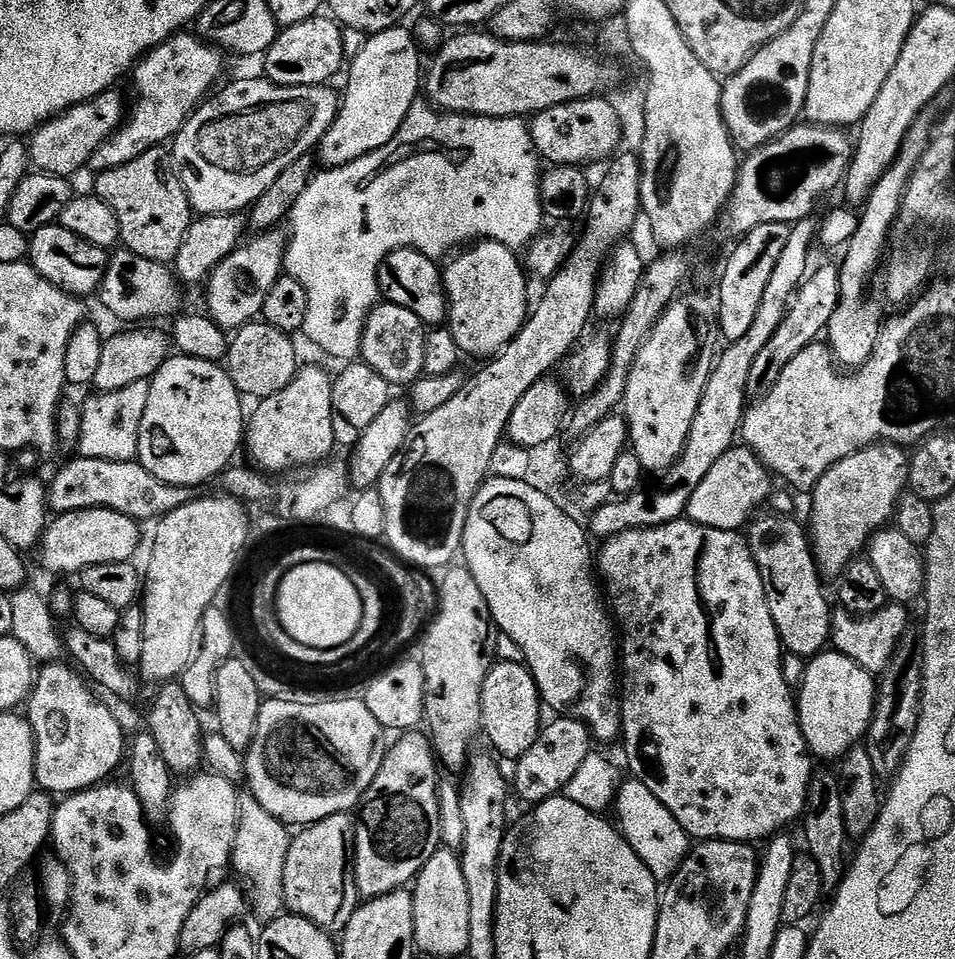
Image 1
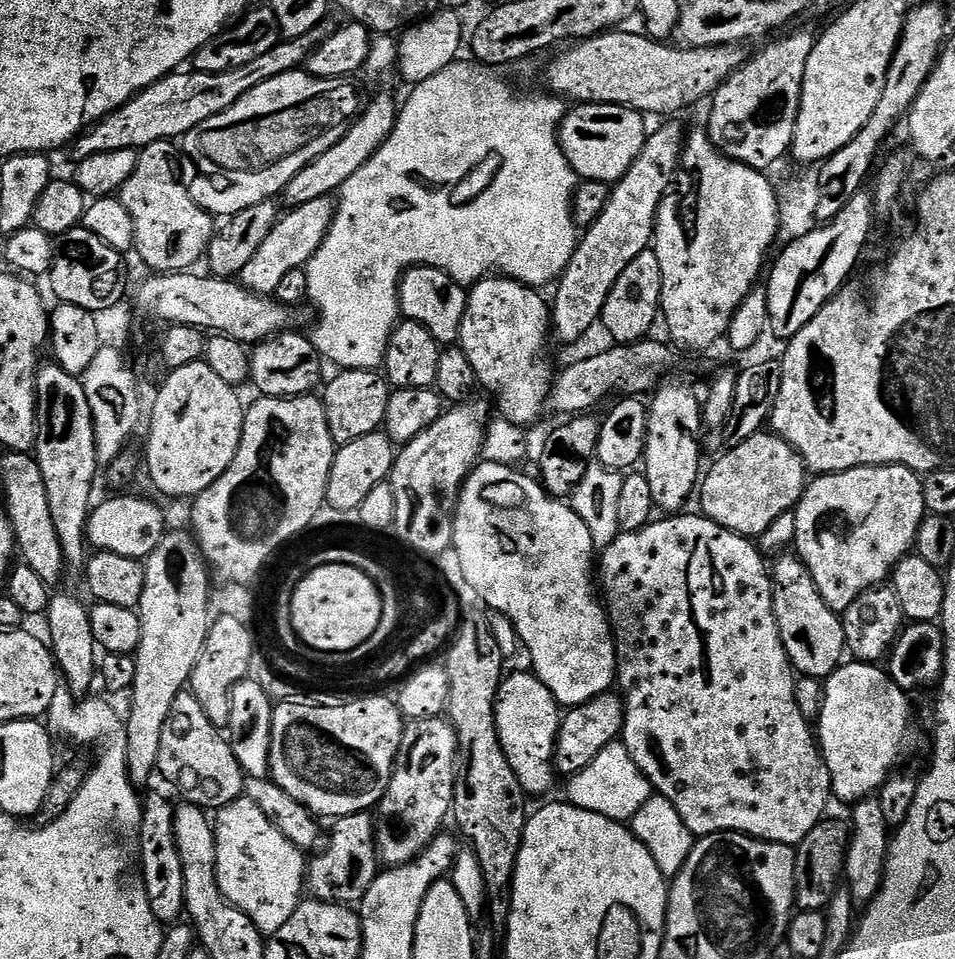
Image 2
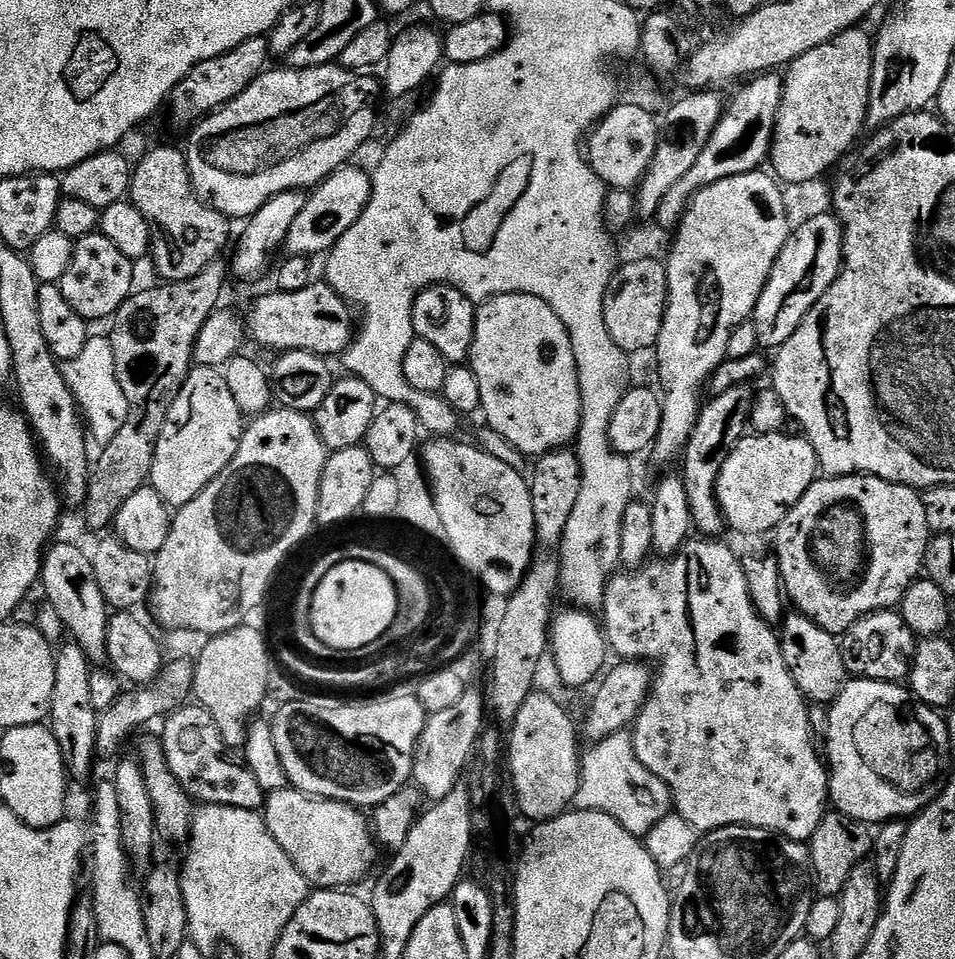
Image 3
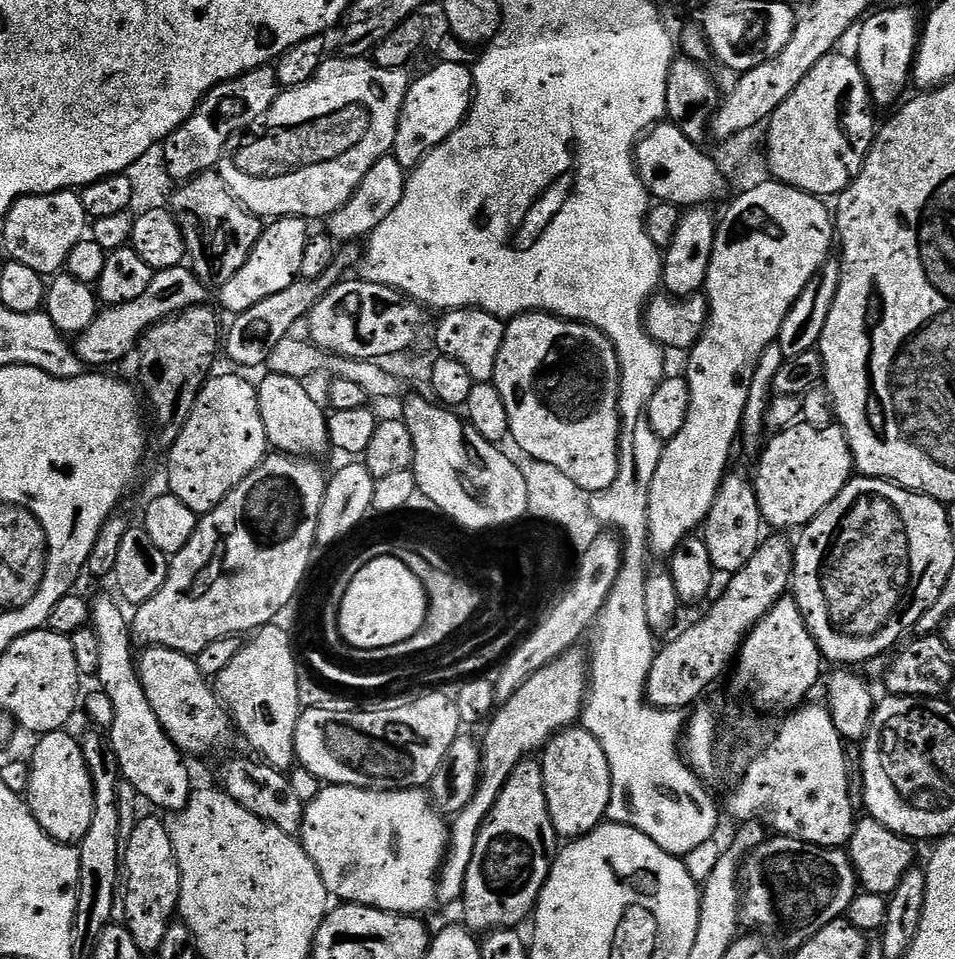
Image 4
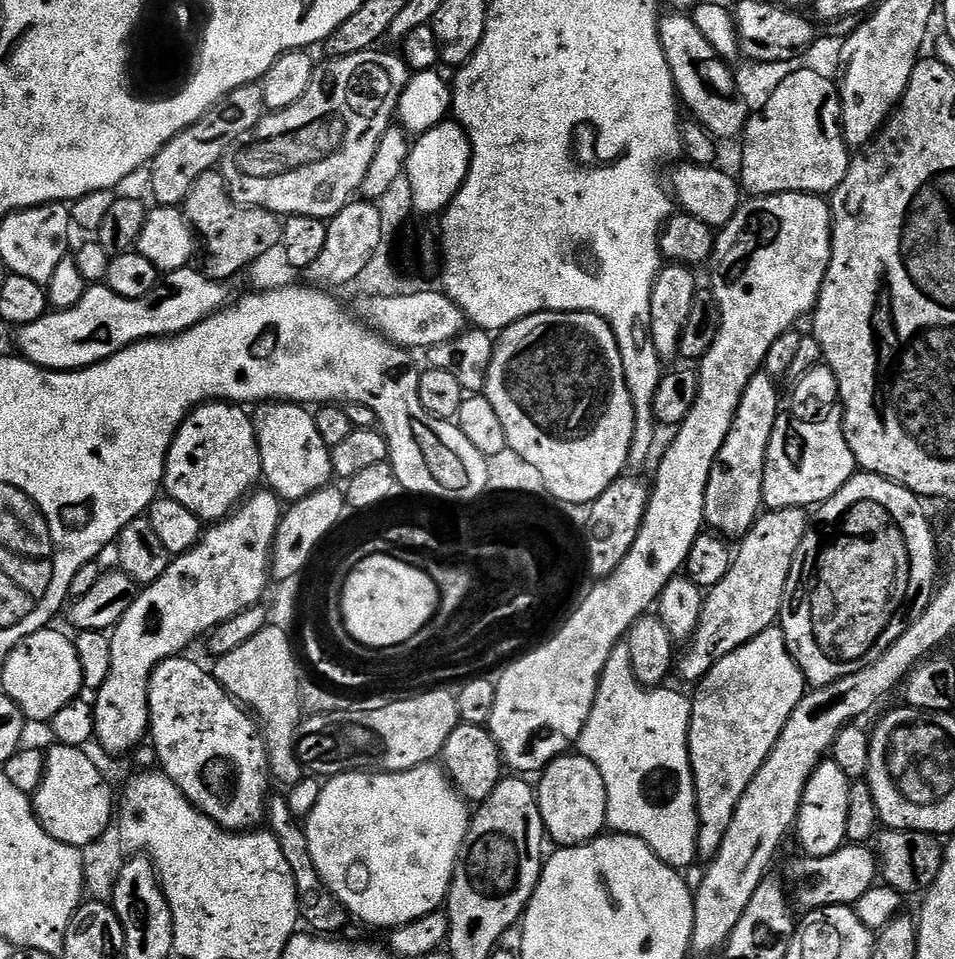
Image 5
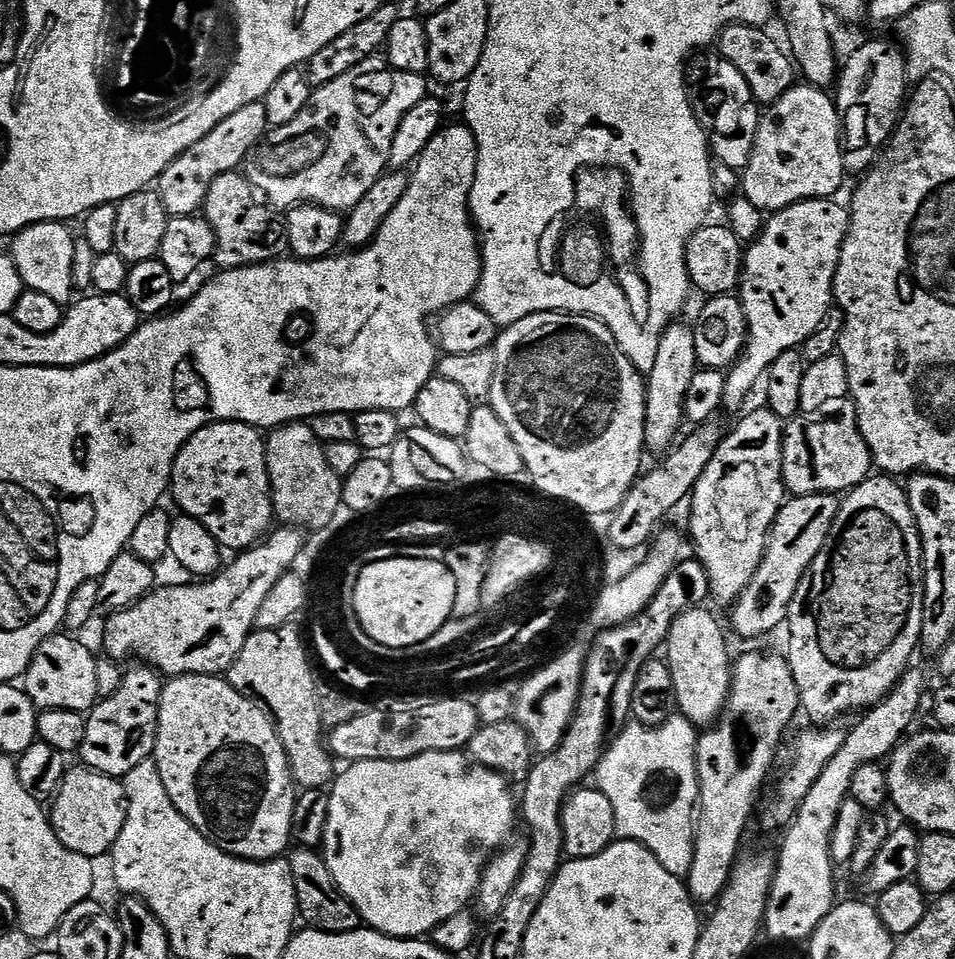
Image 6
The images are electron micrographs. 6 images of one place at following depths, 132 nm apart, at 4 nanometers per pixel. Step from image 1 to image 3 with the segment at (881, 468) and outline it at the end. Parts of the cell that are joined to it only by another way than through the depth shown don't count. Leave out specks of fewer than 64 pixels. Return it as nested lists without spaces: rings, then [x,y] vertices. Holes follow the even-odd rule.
[[[863,474],[817,478],[810,486],[810,490],[806,490],[806,494],[802,494],[800,501],[788,511],[786,518],[774,530],[775,536],[776,549],[774,549],[774,555],[776,561],[780,563],[780,579],[786,585],[787,599],[791,603],[793,600],[796,603],[793,605],[803,612],[804,615],[809,616],[818,626],[822,626],[822,630],[833,634],[849,632],[856,622],[872,612],[895,609],[907,594],[908,588],[921,579],[930,541],[928,523],[926,522],[926,510],[924,509],[921,493],[917,489],[908,488],[905,484],[891,484],[877,476],[866,476]]]

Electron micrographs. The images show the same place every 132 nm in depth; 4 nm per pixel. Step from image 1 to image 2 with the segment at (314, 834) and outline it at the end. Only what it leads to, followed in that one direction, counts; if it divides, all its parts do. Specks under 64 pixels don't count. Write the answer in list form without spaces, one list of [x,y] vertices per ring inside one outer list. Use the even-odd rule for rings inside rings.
[[[368,812],[341,816],[333,824],[336,825],[332,828],[332,837],[329,838],[328,845],[324,849],[321,847],[313,860],[311,857],[307,861],[306,888],[315,899],[325,900],[327,904],[356,906],[363,900],[366,890],[378,874],[376,826]]]

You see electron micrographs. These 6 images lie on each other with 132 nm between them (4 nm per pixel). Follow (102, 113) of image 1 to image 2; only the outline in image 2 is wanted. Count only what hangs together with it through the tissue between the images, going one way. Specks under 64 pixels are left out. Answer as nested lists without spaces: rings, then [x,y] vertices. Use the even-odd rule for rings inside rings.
[[[321,26],[302,38],[281,39],[274,50],[254,58],[254,62],[246,62],[246,66],[238,66],[225,72],[170,72],[130,98],[130,102],[106,114],[98,123],[81,132],[74,141],[75,159],[81,161],[94,154],[110,154],[114,150],[142,150],[163,140],[179,141],[190,130],[202,126],[206,118],[214,118],[214,114],[230,110],[230,106],[234,106],[234,102],[238,102],[242,94],[254,90],[254,86],[262,86],[262,82],[270,82],[270,78],[278,78],[278,74],[297,71],[307,61],[313,48],[328,37],[328,33],[329,29]]]

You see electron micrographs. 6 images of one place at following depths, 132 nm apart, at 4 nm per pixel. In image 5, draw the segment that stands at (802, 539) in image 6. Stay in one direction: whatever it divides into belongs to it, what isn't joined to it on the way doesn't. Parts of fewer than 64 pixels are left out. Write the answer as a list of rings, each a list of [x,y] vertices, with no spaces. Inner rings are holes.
[[[803,508],[768,510],[757,519],[749,532],[744,533],[739,541],[739,544],[741,543],[740,549],[737,550],[736,548],[732,556],[729,572],[717,585],[707,589],[696,633],[694,633],[691,640],[687,641],[685,647],[688,649],[684,653],[682,651],[679,653],[678,672],[680,668],[682,679],[692,680],[691,682],[703,680],[705,674],[719,660],[726,658],[726,654],[738,650],[738,646],[750,642],[750,638],[762,634],[779,621],[780,607],[784,601],[784,591],[786,590],[788,575],[792,569],[792,563],[796,557],[798,546],[806,534],[806,530],[810,527],[810,516],[807,516],[808,514]]]

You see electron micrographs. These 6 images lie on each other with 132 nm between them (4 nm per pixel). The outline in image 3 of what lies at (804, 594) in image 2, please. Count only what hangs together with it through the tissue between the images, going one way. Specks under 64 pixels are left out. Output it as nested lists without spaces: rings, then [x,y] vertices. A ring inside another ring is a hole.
[[[799,610],[789,611],[783,617],[783,624],[784,629],[781,627],[778,632],[782,654],[786,658],[786,666],[798,690],[805,700],[813,705],[831,705],[844,689],[850,676],[844,665],[844,649],[841,641],[833,633],[822,630],[822,626],[818,626]]]

